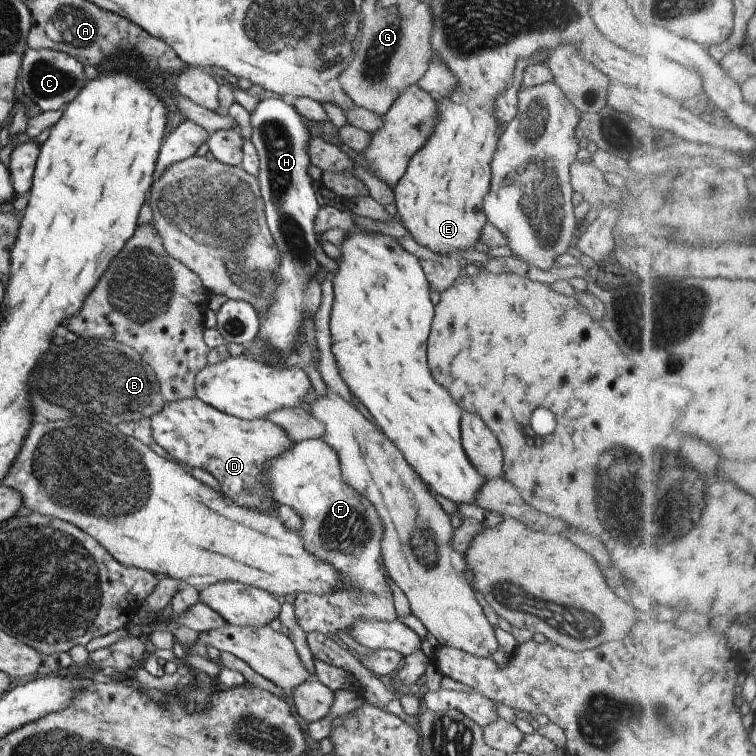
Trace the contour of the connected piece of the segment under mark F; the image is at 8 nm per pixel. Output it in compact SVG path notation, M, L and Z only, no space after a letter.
M321 439L299 441L287 452L281 453L268 463L260 477L260 483L268 488L270 497L273 497L277 504L285 504L299 515L302 523L297 534L302 540L303 548L317 560L324 561L331 565L331 568L335 568L345 586L325 595L296 593L292 605L297 624L304 634L316 632L336 637L336 632L349 633L350 627L357 619L394 621L397 617L393 610L393 597L383 575L380 553L383 534L380 518L376 514L375 507L363 495L344 483L337 453Z

